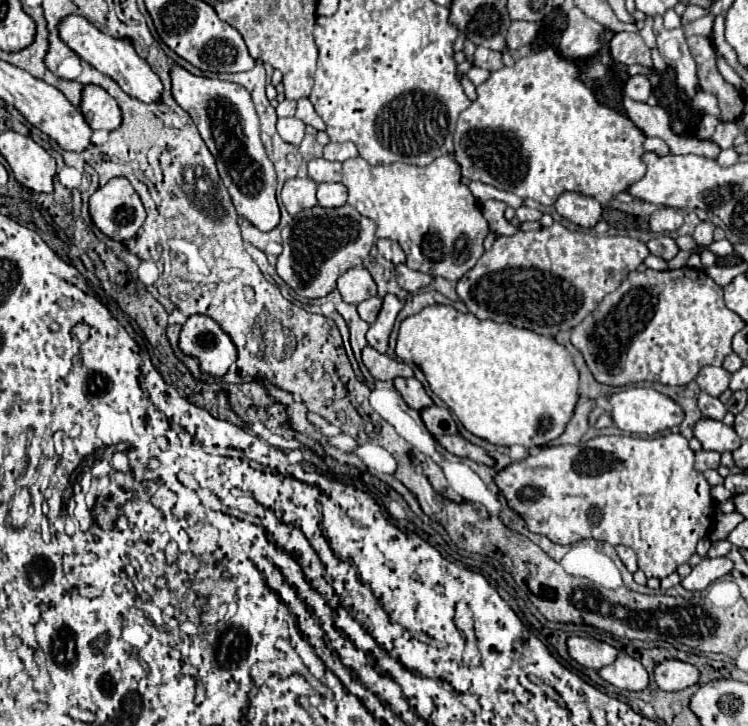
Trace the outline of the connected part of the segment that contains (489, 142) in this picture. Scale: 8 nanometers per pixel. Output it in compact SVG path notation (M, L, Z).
M546 48L546 50L540 50L540 52L534 52L530 56L524 56L520 58L514 66L510 68L502 68L502 70L496 70L490 74L490 78L480 84L476 88L478 92L478 98L476 102L472 102L458 118L458 126L456 126L456 132L454 132L454 154L456 154L456 162L462 166L462 176L468 178L468 180L480 180L484 184L490 184L494 188L500 188L500 190L508 190L508 192L514 192L516 196L520 198L532 198L536 202L540 202L542 206L552 206L556 202L556 198L566 192L566 190L572 190L572 192L578 192L578 194L584 194L584 196L590 196L590 198L596 198L602 206L606 206L608 202L612 202L616 198L616 194L620 192L626 192L630 188L630 184L638 182L644 174L646 174L646 164L642 160L644 156L644 146L642 142L646 140L646 134L622 112L616 112L608 106L602 106L598 102L598 98L594 96L594 92L580 80L580 66L578 66L578 60L572 60L572 58L562 58L554 48Z

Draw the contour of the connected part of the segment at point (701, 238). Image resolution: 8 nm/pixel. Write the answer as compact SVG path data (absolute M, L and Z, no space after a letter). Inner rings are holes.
M700 222L694 230L694 240L698 242L698 246L708 246L712 242L712 232L714 232L714 224L708 222Z

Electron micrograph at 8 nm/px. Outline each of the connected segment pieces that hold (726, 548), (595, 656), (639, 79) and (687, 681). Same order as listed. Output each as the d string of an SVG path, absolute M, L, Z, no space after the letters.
M728 540L714 542L714 544L712 544L712 548L708 550L708 556L710 556L710 558L716 558L716 556L726 556L726 554L730 552L730 548L732 548L732 544L730 544Z
M572 636L566 640L566 646L568 646L570 658L574 658L580 666L594 668L594 670L600 670L600 668L612 664L614 658L618 656L616 648L612 648L604 642L598 642L594 638Z
M636 74L636 76L630 76L628 82L626 82L626 88L624 88L624 94L634 98L634 100L640 100L640 102L646 102L648 96L652 92L652 86L650 86L650 80L648 76L642 76L642 74Z
M664 660L656 664L654 668L654 680L660 690L676 692L682 688L688 688L692 684L698 684L700 672L696 666L680 660Z

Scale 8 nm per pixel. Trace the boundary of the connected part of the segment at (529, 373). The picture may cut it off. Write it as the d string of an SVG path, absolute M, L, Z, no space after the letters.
M432 304L432 306L426 306L426 308L422 308L418 314L414 314L414 316L408 316L402 324L400 324L400 332L398 332L398 344L396 344L396 356L402 360L402 362L412 362L412 364L416 364L422 372L424 372L424 376L426 376L426 380L428 380L428 384L430 384L430 388L432 388L432 392L458 416L458 420L464 424L464 428L466 430L470 430L472 434L476 434L476 436L480 436L480 438L484 438L484 440L488 440L488 442L492 442L492 444L500 444L500 446L512 446L512 444L520 444L520 446L524 446L524 448L534 448L534 446L546 446L550 440L554 440L554 438L558 438L562 432L564 432L564 426L568 424L568 420L572 418L572 412L574 412L574 406L576 406L576 402L578 402L578 370L576 370L576 366L574 366L574 362L572 362L572 356L568 354L568 350L562 346L562 344L558 344L554 338L548 338L548 336L540 336L540 334L536 334L536 332L530 332L530 330L526 330L526 328L514 328L512 324L498 324L498 322L494 322L494 320L478 320L474 314L470 314L470 312L458 312L454 306L450 306L450 304Z

